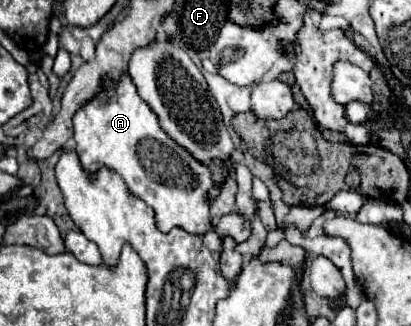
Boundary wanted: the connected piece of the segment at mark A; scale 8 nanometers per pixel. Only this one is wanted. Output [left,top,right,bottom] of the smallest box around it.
[74,75,236,233]

